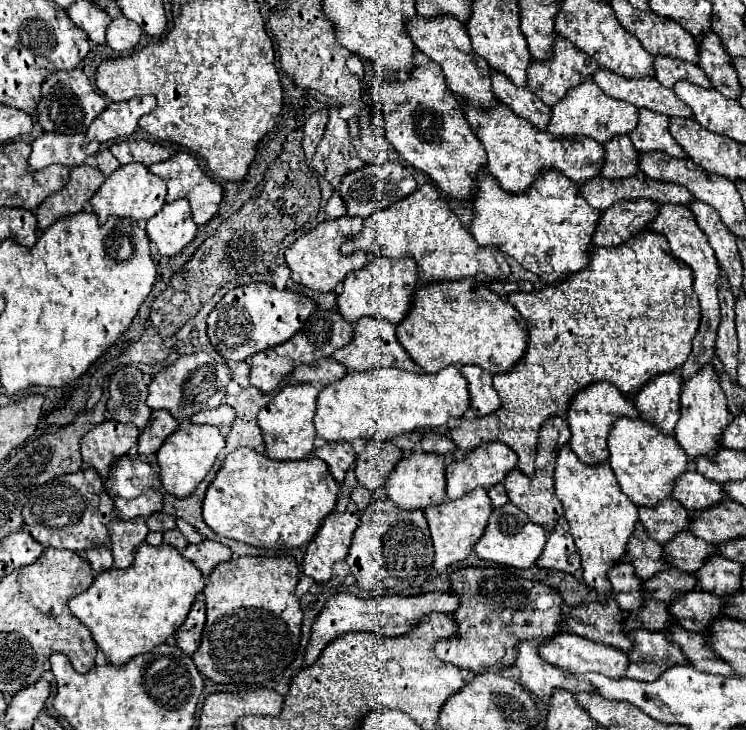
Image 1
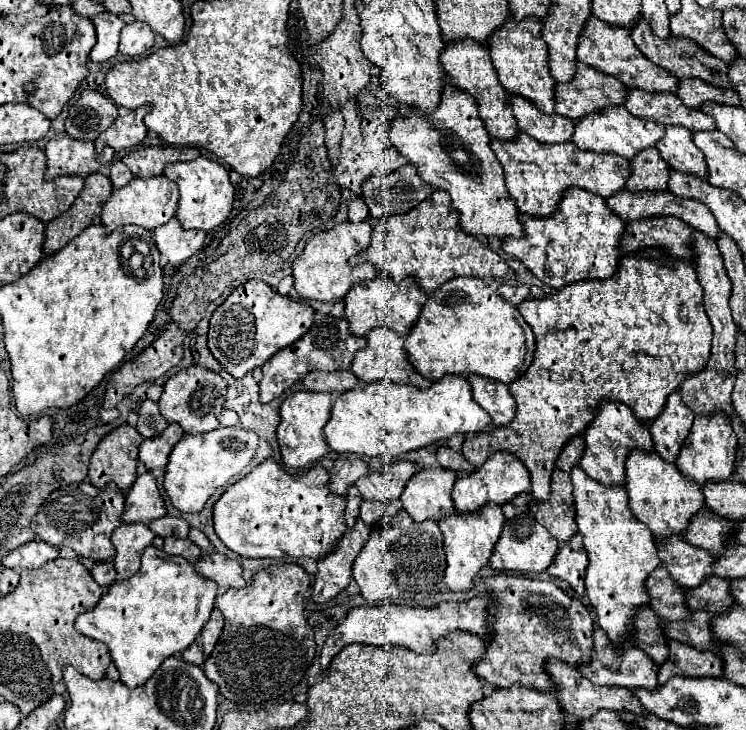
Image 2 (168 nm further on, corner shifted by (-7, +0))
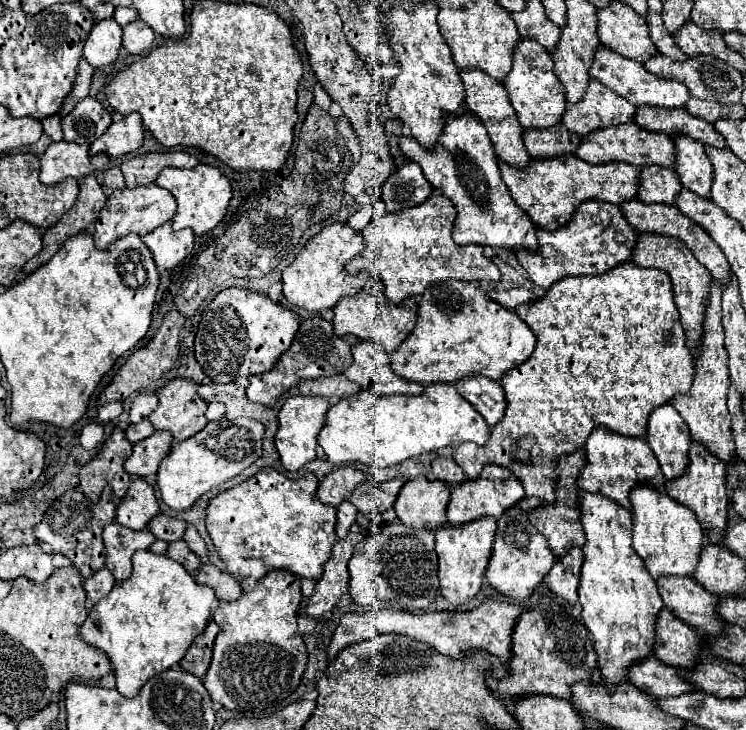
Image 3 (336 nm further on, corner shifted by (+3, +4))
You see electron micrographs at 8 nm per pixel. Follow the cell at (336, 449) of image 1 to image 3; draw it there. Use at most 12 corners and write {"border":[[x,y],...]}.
{"border":[[337,468],[319,482],[323,504],[339,506],[363,482],[355,468]]}

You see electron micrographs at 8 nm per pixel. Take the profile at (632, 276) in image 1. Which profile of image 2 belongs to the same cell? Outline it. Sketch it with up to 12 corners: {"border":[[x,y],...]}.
{"border":[[663,248],[517,308],[517,414],[467,436],[537,500],[603,398],[649,422],[705,366],[695,268]]}

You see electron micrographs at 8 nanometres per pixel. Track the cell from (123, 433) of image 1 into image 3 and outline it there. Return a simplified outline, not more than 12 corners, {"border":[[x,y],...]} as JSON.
{"border":[[115,428],[101,452],[81,468],[79,490],[97,502],[111,486],[129,490],[123,462],[131,444]]}

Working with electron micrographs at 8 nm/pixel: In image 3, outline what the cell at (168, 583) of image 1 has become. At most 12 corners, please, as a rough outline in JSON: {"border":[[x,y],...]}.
{"border":[[151,550],[79,632],[133,698],[205,632],[213,590]]}

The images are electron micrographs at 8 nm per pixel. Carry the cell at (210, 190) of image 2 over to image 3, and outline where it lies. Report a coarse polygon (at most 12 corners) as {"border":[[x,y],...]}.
{"border":[[213,166],[165,168],[177,200],[173,230],[197,236],[227,214],[229,180]]}

